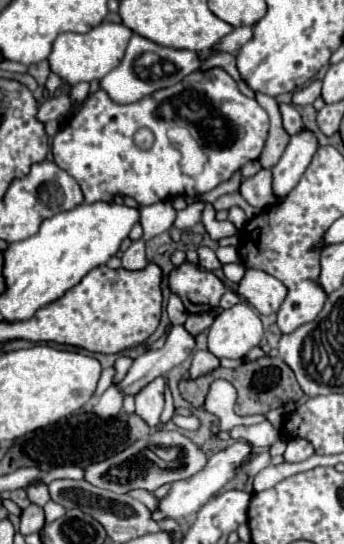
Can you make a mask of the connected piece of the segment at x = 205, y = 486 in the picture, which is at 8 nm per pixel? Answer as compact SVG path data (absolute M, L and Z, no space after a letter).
M235 443L235 445L231 445L231 447L227 447L227 449L219 451L219 453L215 453L215 455L209 459L209 463L207 463L207 467L205 467L203 471L199 471L197 475L193 475L193 477L189 477L189 479L185 479L185 481L173 483L171 489L169 489L169 493L167 493L167 497L157 499L157 509L151 513L151 517L155 517L155 521L163 521L163 517L181 519L181 517L185 517L185 515L197 513L213 495L217 495L217 493L223 489L223 485L225 485L231 477L237 475L239 467L245 463L245 459L247 459L249 455L251 455L251 449L249 449L247 443Z

